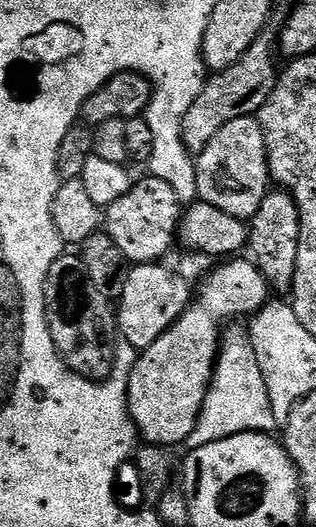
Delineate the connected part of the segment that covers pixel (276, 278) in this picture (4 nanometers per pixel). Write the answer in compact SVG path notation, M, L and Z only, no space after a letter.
M276 188L262 200L258 212L250 219L248 228L248 245L246 247L251 261L262 272L269 287L276 290L277 295L288 296L292 293L294 272L298 268L298 240L300 239L300 213L298 204L291 194Z

